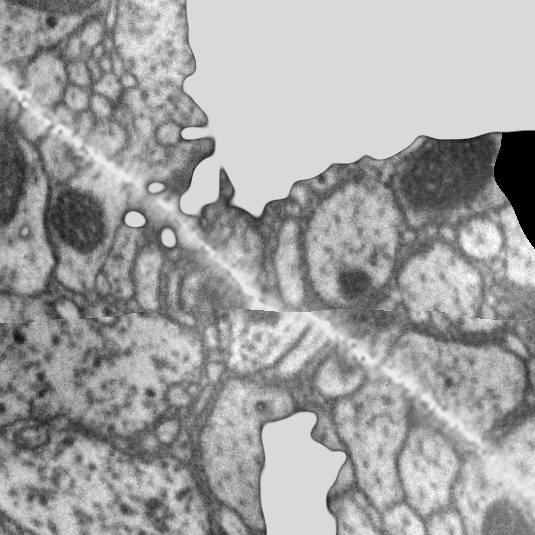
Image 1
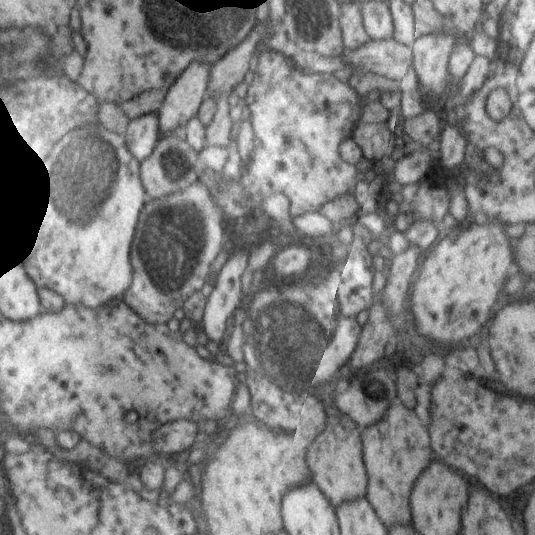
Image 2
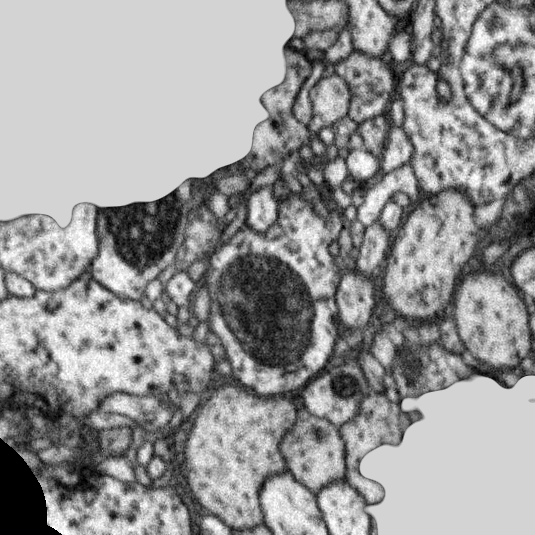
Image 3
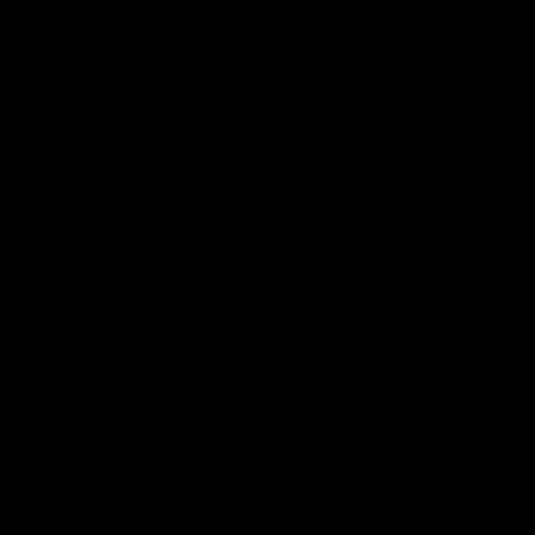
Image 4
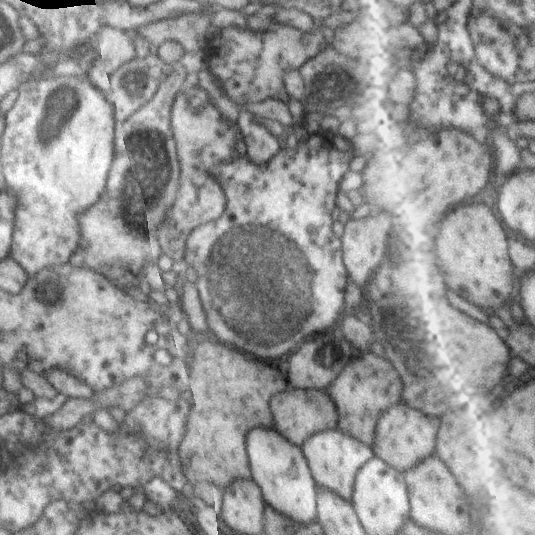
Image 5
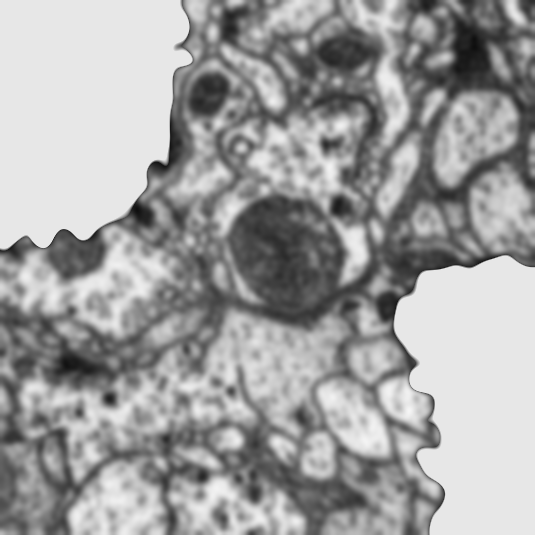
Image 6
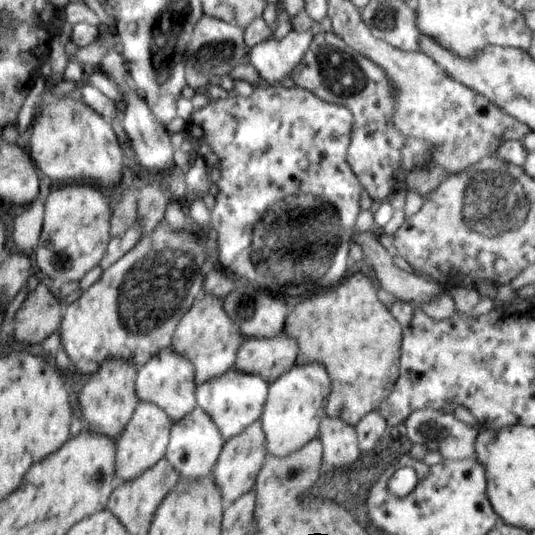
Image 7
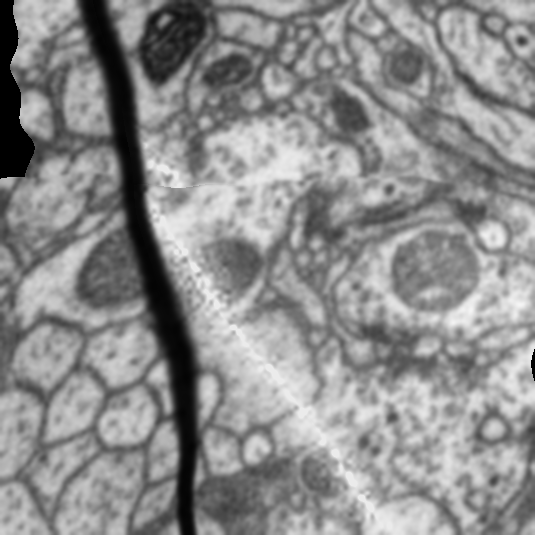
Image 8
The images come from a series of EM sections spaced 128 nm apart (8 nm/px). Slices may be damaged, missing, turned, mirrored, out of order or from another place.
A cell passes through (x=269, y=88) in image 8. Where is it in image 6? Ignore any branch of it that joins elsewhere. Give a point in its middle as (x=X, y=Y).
(x=273, y=96)

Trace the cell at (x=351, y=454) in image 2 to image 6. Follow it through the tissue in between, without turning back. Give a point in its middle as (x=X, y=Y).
(x=368, y=361)

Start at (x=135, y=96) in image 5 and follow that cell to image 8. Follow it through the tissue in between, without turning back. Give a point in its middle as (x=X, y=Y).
(x=404, y=68)

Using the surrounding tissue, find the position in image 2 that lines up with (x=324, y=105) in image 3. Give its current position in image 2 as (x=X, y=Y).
(x=373, y=145)

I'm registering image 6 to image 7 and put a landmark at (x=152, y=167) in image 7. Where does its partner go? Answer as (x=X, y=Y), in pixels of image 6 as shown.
(x=415, y=154)

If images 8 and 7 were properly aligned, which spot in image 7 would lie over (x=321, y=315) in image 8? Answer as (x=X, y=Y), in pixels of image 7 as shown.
(x=391, y=264)

